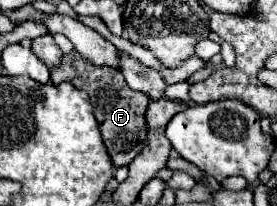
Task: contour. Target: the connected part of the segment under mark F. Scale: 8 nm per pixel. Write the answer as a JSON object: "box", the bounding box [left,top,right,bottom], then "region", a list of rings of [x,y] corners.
{"box":[50,50,150,166],"region":[[[72,50],[70,54],[64,54],[60,66],[50,72],[50,80],[52,84],[70,82],[72,86],[86,90],[90,94],[94,114],[100,124],[100,132],[108,148],[108,154],[112,156],[114,166],[126,166],[134,160],[134,156],[142,152],[142,148],[146,146],[146,134],[148,134],[146,108],[150,104],[150,98],[144,96],[142,92],[130,90],[124,82],[124,76],[120,76],[116,68],[96,66],[88,62],[84,56],[80,56],[76,50]]]}

